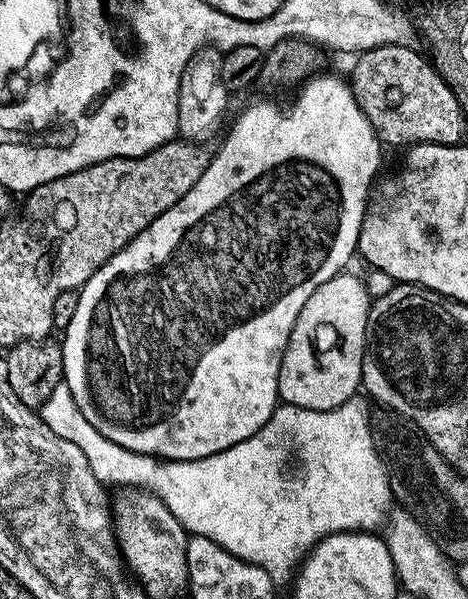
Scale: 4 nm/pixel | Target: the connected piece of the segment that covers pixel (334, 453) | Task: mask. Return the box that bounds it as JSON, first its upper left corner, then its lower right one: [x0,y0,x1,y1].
[40,382,392,582]

